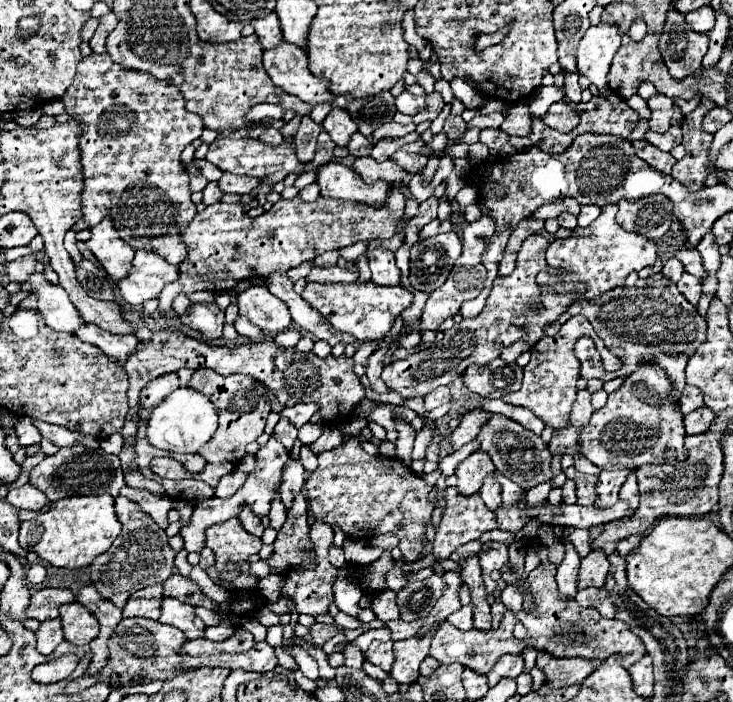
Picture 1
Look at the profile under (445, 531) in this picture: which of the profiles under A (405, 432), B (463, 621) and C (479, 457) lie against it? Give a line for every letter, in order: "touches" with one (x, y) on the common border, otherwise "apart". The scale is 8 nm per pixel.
A: apart
B: apart
C: touches (463, 494)

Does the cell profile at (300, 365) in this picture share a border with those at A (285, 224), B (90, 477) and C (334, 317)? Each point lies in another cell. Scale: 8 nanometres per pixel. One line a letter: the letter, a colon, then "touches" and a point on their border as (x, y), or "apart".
A: apart
B: touches (121, 465)
C: apart

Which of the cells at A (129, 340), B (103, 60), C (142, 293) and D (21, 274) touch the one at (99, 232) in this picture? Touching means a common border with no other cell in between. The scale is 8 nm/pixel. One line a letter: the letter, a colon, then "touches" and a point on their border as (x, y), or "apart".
A: apart
B: touches (115, 229)
C: touches (129, 268)
D: apart

